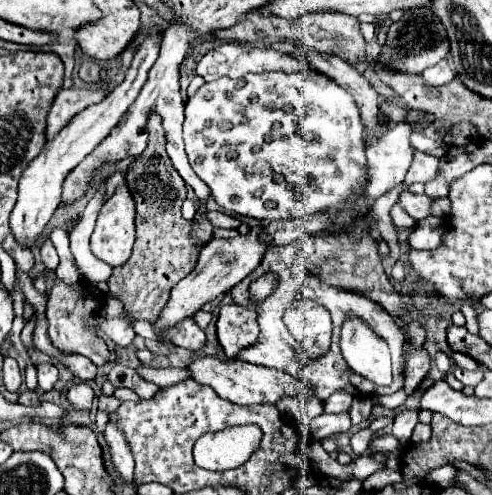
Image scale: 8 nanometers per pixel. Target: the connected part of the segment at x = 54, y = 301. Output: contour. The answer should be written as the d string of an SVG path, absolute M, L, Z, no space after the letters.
M54 278L52 290L46 302L46 314L48 314L48 324L50 324L48 332L50 332L52 342L64 352L84 354L94 364L106 364L110 360L110 350L106 342L100 336L96 336L100 328L90 324L90 320L100 318L104 302L106 302L106 294L96 294L94 290L86 288L84 280L78 280L78 284L66 284L60 278Z

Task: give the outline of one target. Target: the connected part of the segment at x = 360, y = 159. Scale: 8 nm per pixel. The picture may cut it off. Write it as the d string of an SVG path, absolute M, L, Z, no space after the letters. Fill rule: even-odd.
M318 70L292 74L262 72L246 74L238 80L224 76L206 82L186 102L184 144L190 166L224 210L258 220L298 218L326 210L334 216L336 224L352 226L356 220L366 222L366 212L348 204L356 196L354 190L360 190L366 182L364 124L360 122L354 98Z

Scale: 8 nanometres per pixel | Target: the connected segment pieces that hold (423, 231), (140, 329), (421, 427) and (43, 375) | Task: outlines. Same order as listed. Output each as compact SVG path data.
M430 216L428 220L418 222L418 226L410 234L408 242L414 250L432 250L432 248L438 248L442 244L444 234L446 234L444 218Z
M136 320L134 322L134 330L136 334L145 339L156 340L156 332L154 332L154 326L150 322L144 322L144 320Z
M418 422L414 428L414 434L412 434L412 442L426 442L426 440L430 440L430 434L432 434L430 426Z
M36 364L36 370L38 370L40 388L46 392L54 390L54 386L58 382L58 368L54 364Z

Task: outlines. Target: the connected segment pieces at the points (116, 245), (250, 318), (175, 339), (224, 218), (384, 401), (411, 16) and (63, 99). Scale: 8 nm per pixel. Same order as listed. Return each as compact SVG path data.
M126 184L118 186L104 202L96 228L90 238L92 252L110 266L120 266L130 258L136 228L134 228L134 198Z
M238 304L222 306L216 328L226 358L236 358L238 352L254 344L260 334L256 312L252 308L238 306Z
M192 316L190 320L182 320L182 324L176 324L174 328L166 328L162 336L166 336L166 340L170 340L172 344L188 348L188 350L200 350L206 342L204 330L196 324Z
M206 212L206 218L212 222L212 226L218 228L238 228L240 220L234 216L228 216L224 212Z
M402 388L394 394L379 396L378 399L375 401L375 404L381 405L388 409L395 409L401 406L406 400L406 398L407 395L404 388Z
M408 8L398 22L392 22L386 34L386 42L378 60L382 64L390 64L390 68L398 68L398 72L408 72L410 76L420 76L426 68L436 66L450 54L450 42L446 30L438 16L430 8Z
M60 90L56 98L52 100L50 112L48 112L48 126L46 126L46 138L52 140L78 112L82 112L86 106L100 102L108 90Z

